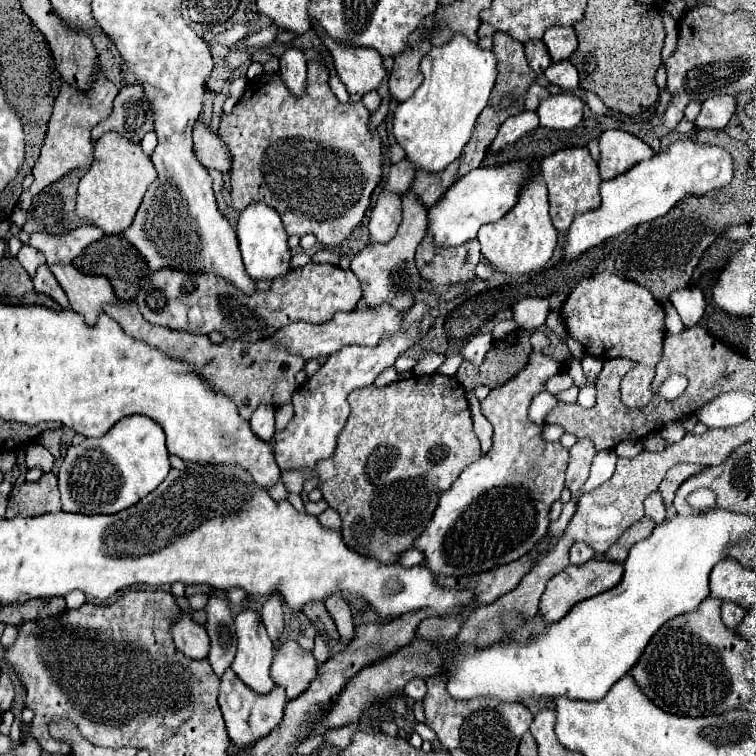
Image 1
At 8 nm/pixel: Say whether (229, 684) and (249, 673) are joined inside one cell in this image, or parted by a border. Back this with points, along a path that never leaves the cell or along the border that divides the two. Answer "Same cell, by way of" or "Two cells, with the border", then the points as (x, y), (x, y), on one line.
Two cells, with the border (230, 668), (256, 693), (269, 693), (275, 684)

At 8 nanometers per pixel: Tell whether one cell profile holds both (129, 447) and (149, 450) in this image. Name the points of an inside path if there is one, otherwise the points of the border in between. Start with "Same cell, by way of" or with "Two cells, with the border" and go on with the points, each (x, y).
Same cell, by way of (139, 450)

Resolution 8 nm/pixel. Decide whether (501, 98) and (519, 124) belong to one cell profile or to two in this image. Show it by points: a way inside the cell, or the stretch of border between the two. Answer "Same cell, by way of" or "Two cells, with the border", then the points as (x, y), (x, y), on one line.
Two cells, with the border (489, 152), (490, 145), (494, 142), (500, 127), (506, 122), (506, 119), (519, 115), (525, 110)

